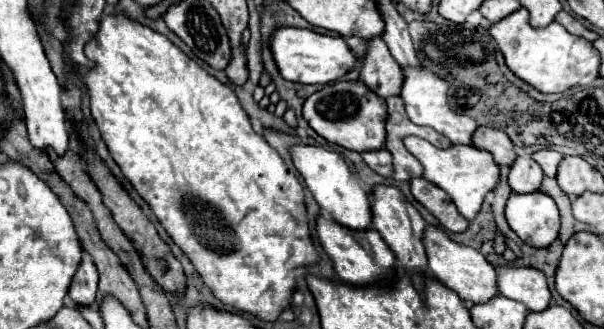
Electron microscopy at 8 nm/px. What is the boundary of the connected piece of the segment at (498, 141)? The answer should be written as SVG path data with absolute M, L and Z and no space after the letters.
M480 126L474 132L472 146L478 146L478 150L490 152L498 166L510 166L514 162L514 158L516 158L514 144L510 142L510 138L502 130Z

